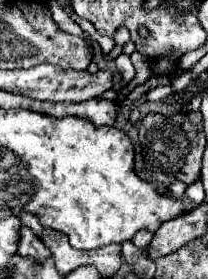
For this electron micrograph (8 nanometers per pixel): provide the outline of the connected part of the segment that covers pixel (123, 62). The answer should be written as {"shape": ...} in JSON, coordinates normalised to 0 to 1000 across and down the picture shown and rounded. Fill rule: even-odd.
{"shape":[[[582,194],[582,201],[553,215],[553,229],[563,229],[563,251],[572,251],[572,265],[582,265],[582,294],[591,294],[582,323],[601,323],[601,315],[620,308],[620,294],[649,280],[649,244],[639,244],[630,208],[620,208],[611,194]]]}

